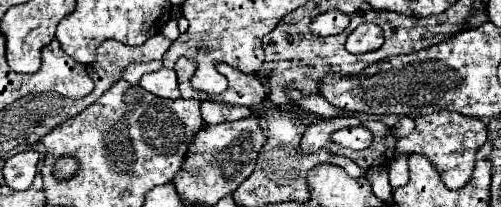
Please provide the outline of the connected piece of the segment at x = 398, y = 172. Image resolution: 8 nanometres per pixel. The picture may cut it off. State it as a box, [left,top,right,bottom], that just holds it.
[389,155,409,187]

